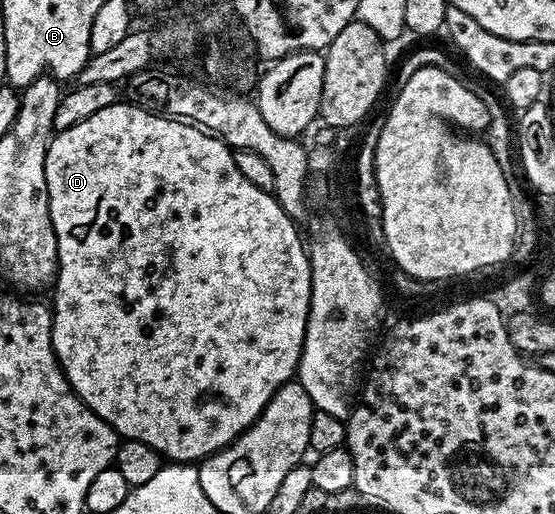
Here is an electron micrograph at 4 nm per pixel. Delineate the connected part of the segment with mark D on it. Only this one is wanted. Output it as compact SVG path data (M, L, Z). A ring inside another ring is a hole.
M122 101L110 103L105 109L93 113L93 117L85 117L85 121L58 132L48 142L47 156L45 157L45 181L47 182L47 200L51 206L51 220L57 237L57 249L59 250L57 278L53 283L55 303L53 302L53 314L51 316L51 344L55 350L55 356L59 358L59 366L63 368L63 373L71 382L71 388L75 390L75 394L82 399L84 405L90 411L97 413L97 417L105 420L114 429L116 435L124 440L136 439L141 441L159 452L160 456L167 458L168 455L168 460L190 464L192 461L202 461L208 455L212 455L213 452L229 446L242 431L246 431L258 419L267 402L273 397L275 390L296 378L299 370L299 358L303 352L303 338L307 329L307 314L311 304L311 261L308 248L305 243L303 247L302 241L299 240L299 231L295 228L298 227L296 220L288 215L287 208L280 205L279 200L275 198L272 192L257 189L257 185L253 185L253 181L245 181L241 169L237 169L235 164L232 148L226 147L220 139L215 139L206 131L201 131L198 127L184 123L178 118L175 118L176 120L166 119L163 115L155 115L159 113L154 110L144 109L139 105L134 106L130 107L129 104L122 103Z

